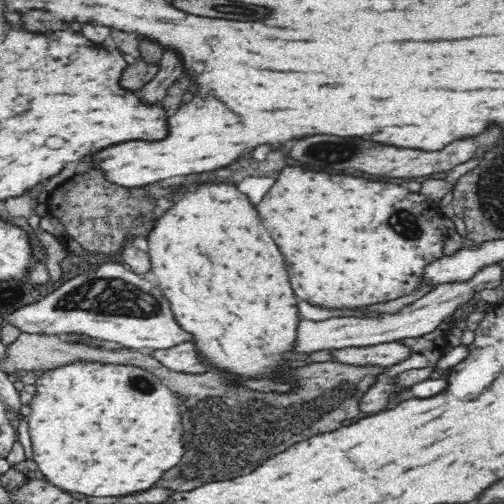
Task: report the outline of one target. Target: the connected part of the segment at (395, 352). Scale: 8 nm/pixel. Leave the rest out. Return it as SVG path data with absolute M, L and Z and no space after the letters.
M399 341L377 344L376 346L350 347L331 350L332 362L346 366L382 366L389 367L402 362L408 356L407 346Z

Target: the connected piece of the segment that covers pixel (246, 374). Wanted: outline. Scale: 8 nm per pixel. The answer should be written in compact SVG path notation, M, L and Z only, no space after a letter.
M202 182L202 184L198 184L192 192L186 192L182 198L178 198L160 218L158 218L158 222L156 222L156 226L152 226L151 230L146 232L146 239L148 241L148 257L150 260L151 270L150 270L150 278L153 280L154 284L164 293L166 299L168 299L168 303L170 304L173 316L178 320L178 324L184 328L184 330L188 330L188 332L192 332L194 336L196 336L196 344L198 344L198 350L202 350L202 357L208 360L210 366L216 370L218 368L224 368L224 372L227 374L233 374L233 376L237 376L243 378L243 384L248 385L248 387L252 387L252 389L256 389L258 391L289 391L293 389L295 386L286 385L282 379L277 379L276 381L272 381L272 374L282 374L275 373L272 368L276 368L276 366L280 366L282 364L282 356L284 356L284 352L291 351L295 336L296 336L296 327L300 318L299 309L298 309L298 300L296 300L296 296L294 296L294 292L292 292L292 286L290 286L290 282L288 282L288 274L286 274L286 266L284 266L284 260L282 260L282 256L280 256L280 252L278 252L278 246L274 244L274 240L270 238L270 234L268 234L268 230L262 226L262 218L258 216L258 212L256 212L256 208L252 206L252 202L248 200L248 196L244 194L244 192L240 192L238 188L236 188L236 184L226 184L226 182Z

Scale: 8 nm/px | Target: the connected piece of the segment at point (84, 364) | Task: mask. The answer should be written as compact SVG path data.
M77 360L66 363L62 366L38 373L36 383L36 394L30 402L30 414L25 418L32 445L32 459L36 462L40 470L58 488L64 490L72 490L72 492L80 492L83 495L92 496L122 496L122 494L130 494L130 492L138 492L138 490L146 490L150 488L154 482L158 482L158 478L162 476L164 470L172 468L174 464L180 462L182 458L182 424L180 424L180 408L178 408L178 400L164 384L160 378L156 378L154 374L136 368L136 366L116 366L116 364L104 364L104 362L94 362L90 360Z

